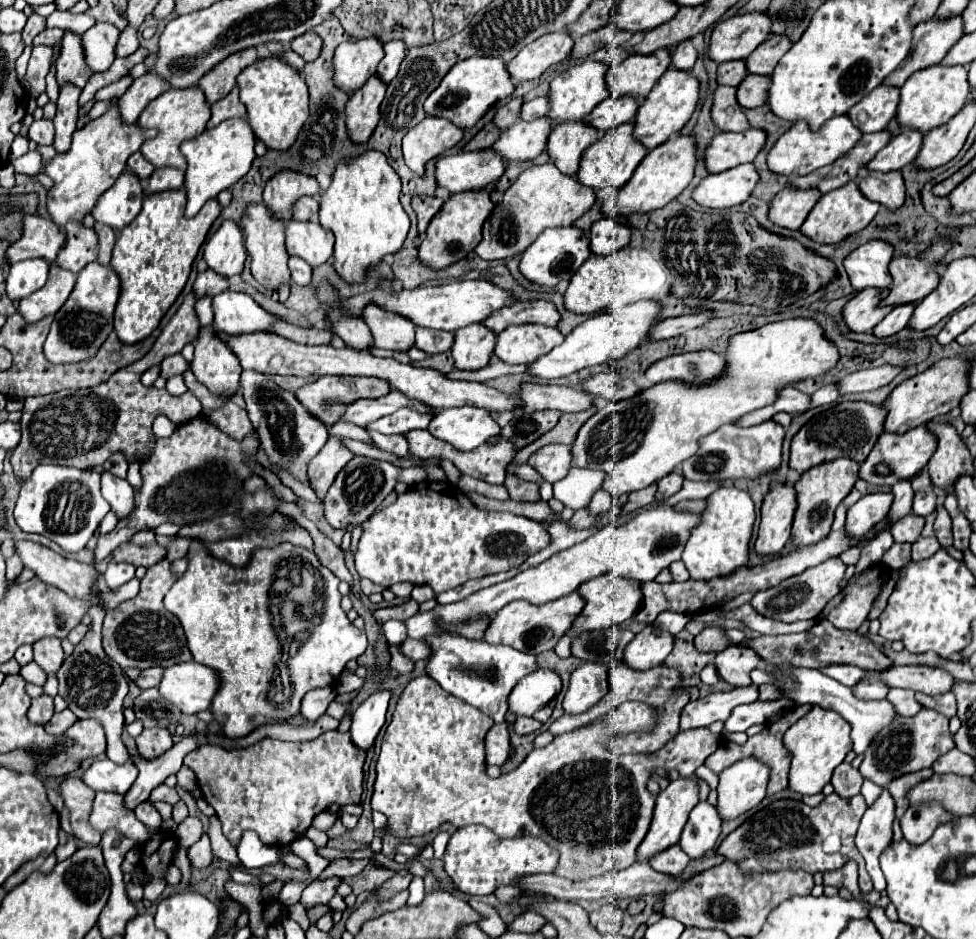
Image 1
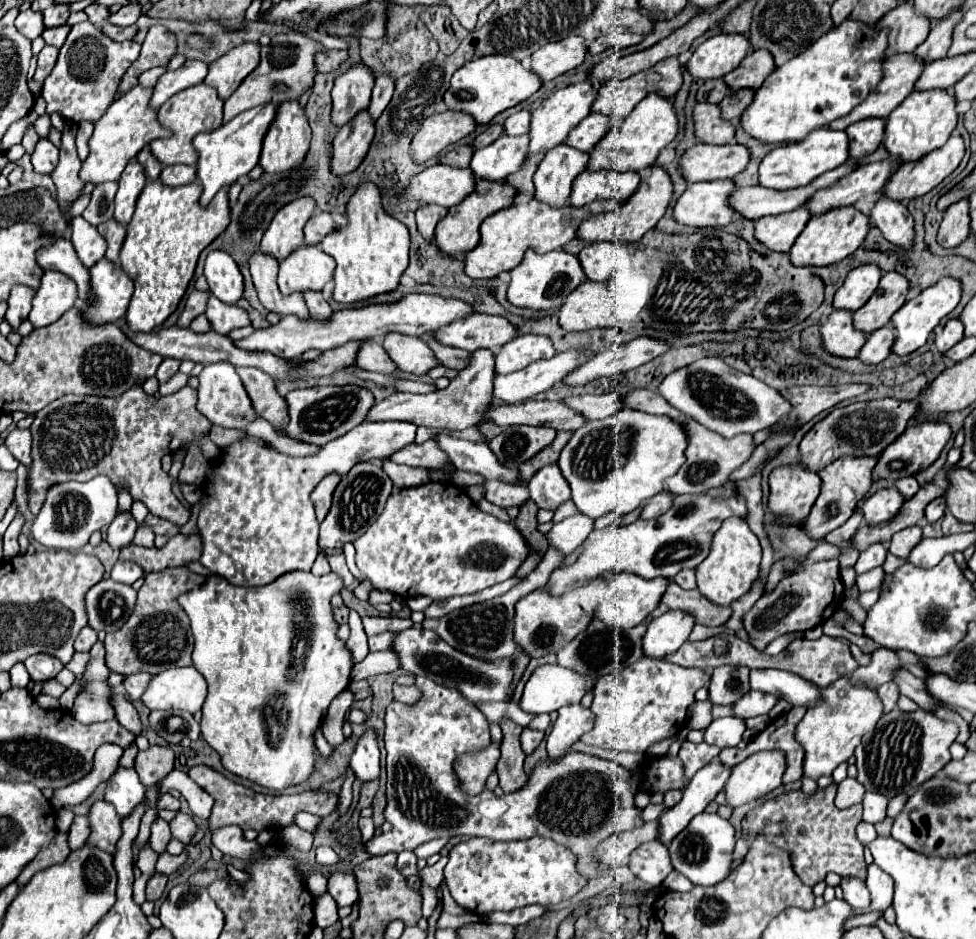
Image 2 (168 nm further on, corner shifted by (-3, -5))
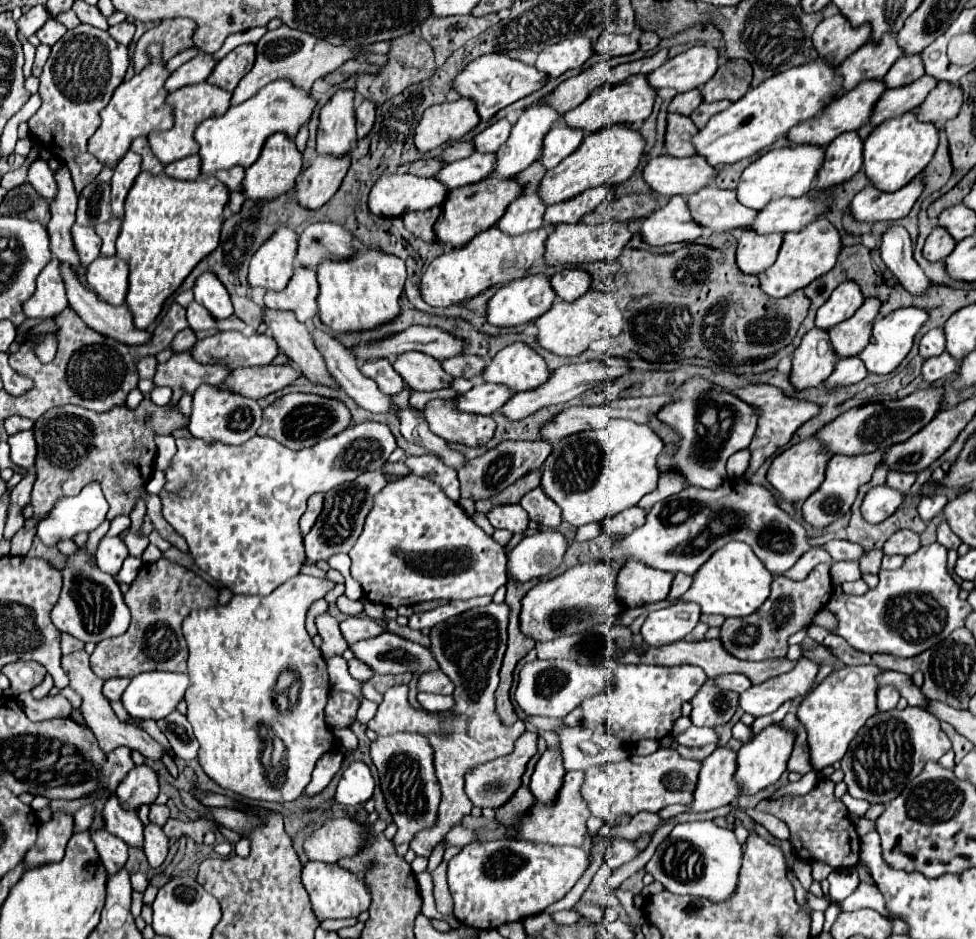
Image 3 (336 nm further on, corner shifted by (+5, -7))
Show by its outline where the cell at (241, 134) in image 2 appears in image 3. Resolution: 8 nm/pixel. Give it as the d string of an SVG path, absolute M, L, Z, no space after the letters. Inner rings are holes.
M276 79L244 103L232 105L226 115L202 121L194 135L200 145L202 173L216 173L218 169L230 169L234 165L250 167L258 159L262 145L270 135L284 133L286 137L294 139L300 127L310 121L314 105L316 101L308 91L296 87L290 79Z

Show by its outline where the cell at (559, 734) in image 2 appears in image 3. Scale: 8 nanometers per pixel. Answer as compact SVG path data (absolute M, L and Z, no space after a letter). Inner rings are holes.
M546 749L546 753L540 757L532 781L530 791L534 799L542 805L552 805L558 797L558 791L562 787L564 779L564 765L562 765L562 753L554 749Z

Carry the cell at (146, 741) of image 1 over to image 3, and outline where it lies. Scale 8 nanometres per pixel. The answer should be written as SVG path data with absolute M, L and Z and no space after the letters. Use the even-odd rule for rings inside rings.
M148 765L134 767L118 785L116 795L128 811L138 811L140 805L152 805L158 797L158 775Z

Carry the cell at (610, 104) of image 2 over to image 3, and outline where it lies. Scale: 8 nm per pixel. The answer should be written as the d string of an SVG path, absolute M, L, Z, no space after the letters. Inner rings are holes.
M630 77L626 83L596 89L584 103L580 103L576 109L568 111L564 115L564 121L568 127L580 129L586 135L612 127L612 125L622 125L622 123L628 123L634 127L634 125L640 125L652 113L654 99L656 99L656 91L650 89L646 77Z

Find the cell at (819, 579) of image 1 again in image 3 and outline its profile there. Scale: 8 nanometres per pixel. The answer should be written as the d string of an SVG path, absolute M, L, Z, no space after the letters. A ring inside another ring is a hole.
M820 563L810 571L810 575L804 581L790 581L784 575L774 577L770 597L762 603L762 607L756 613L744 619L734 617L734 619L724 621L724 625L720 627L722 647L732 657L746 659L746 661L786 657L788 637L794 635L798 629L802 629L802 625L806 625L806 621L810 621L810 617L816 611L820 611L832 595L832 579L830 579L828 569L830 569L830 563Z

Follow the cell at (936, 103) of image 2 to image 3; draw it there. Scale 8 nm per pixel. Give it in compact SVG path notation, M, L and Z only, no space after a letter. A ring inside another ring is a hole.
M910 111L910 113L904 113L902 117L894 117L886 123L882 123L878 129L874 129L874 135L870 135L866 141L864 141L864 173L868 177L868 181L878 189L878 191L884 191L884 193L894 193L898 189L902 189L904 185L908 185L914 177L918 177L926 165L930 163L934 151L938 147L938 131L934 125L930 123L922 123L916 119L916 113Z

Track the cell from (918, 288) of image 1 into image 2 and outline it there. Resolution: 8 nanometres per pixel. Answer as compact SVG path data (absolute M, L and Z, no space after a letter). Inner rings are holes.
M888 271L880 279L880 287L870 297L870 301L854 313L854 327L864 333L872 333L888 325L892 315L904 305L908 291L908 279L898 271Z

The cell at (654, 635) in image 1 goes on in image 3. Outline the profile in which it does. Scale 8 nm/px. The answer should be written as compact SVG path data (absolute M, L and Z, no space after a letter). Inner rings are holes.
M678 601L674 605L650 611L644 625L642 637L648 645L668 645L684 639L698 623L700 609L694 603Z

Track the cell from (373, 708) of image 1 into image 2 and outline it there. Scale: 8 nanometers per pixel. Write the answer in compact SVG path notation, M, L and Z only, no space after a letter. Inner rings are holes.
M366 729L362 737L356 743L354 755L350 759L350 767L354 769L356 777L366 781L372 781L380 773L380 749L378 749L378 733L376 729Z

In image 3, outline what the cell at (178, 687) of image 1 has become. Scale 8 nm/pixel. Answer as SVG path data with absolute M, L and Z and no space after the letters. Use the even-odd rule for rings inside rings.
M140 673L122 693L124 709L136 719L162 719L184 699L188 675L180 673Z

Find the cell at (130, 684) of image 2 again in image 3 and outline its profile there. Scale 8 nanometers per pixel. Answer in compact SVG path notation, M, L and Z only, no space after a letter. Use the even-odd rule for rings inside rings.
M108 679L108 681L104 683L102 693L104 693L104 697L106 697L108 701L118 701L118 699L122 697L122 691L126 689L128 683L130 683L128 679Z

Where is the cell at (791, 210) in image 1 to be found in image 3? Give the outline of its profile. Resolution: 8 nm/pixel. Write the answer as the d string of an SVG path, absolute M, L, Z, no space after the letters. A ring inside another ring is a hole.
M742 233L736 247L736 265L746 275L764 273L778 255L782 245L782 233L770 237L754 237L754 233Z

